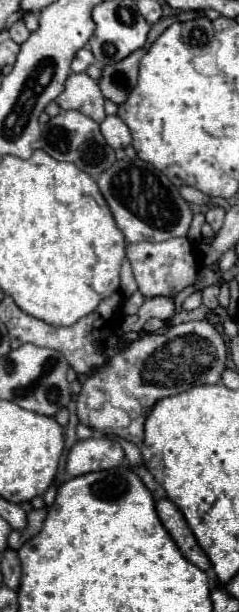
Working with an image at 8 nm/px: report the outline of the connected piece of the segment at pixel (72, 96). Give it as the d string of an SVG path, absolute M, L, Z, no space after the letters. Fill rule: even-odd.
M70 74L66 78L62 94L56 98L56 104L62 110L84 112L86 116L92 116L92 120L96 122L102 122L106 116L100 86L88 74Z

